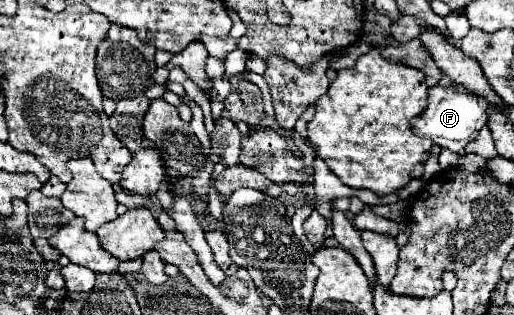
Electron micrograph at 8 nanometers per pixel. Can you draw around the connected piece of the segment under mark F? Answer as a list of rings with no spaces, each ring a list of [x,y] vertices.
[[[437,84],[437,86],[429,88],[427,110],[423,112],[423,116],[417,116],[415,120],[411,120],[411,128],[417,136],[431,138],[433,144],[437,144],[439,148],[449,148],[459,154],[465,150],[465,146],[469,142],[477,140],[479,130],[487,122],[487,110],[489,110],[489,102],[485,98],[479,98],[477,94],[469,92],[467,88],[457,86],[457,84],[449,84],[449,86]]]

